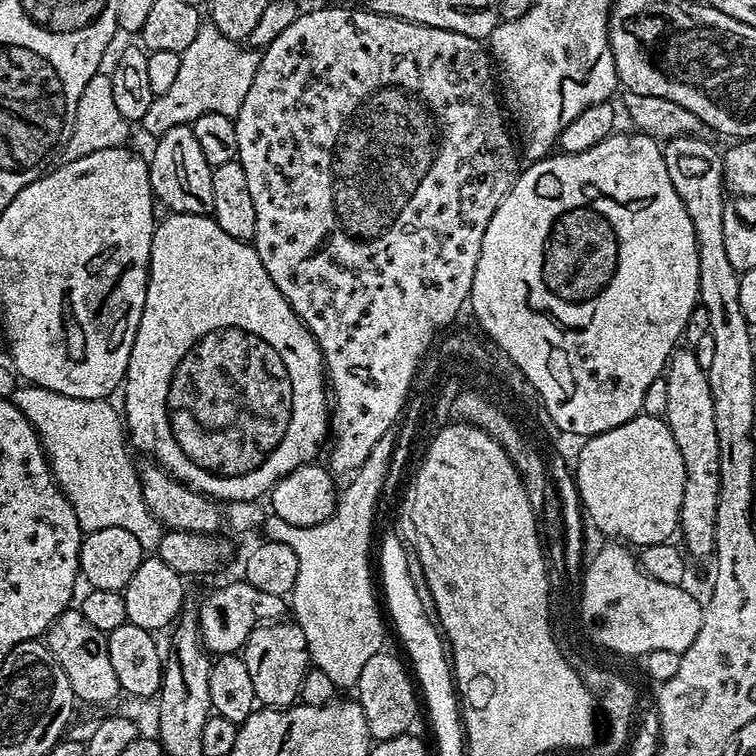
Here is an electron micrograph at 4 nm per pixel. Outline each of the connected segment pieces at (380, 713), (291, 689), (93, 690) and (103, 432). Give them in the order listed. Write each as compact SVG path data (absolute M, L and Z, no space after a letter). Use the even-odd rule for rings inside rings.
M381 650L374 654L366 662L354 687L355 695L366 714L366 726L370 730L373 741L376 742L405 735L411 729L408 727L416 720L418 688L405 661L401 660L396 656L391 656L388 650ZM403 663L406 669L404 669Z
M257 623L242 649L242 657L254 684L256 699L261 705L270 708L291 708L297 703L303 678L310 667L306 636L297 623L284 623Z
M70 606L51 624L46 633L46 643L57 664L62 666L62 670L66 670L66 678L70 678L70 686L77 701L108 704L116 695L121 695L118 674L114 674L114 666L110 663L107 635L90 626L79 607Z
M35 386L17 387L14 403L22 410L25 421L32 424L35 432L40 435L40 442L44 445L43 455L47 456L50 465L50 474L56 480L57 488L64 491L65 500L70 502L81 533L106 530L106 526L118 526L122 530L130 530L130 534L134 534L134 538L138 538L146 550L156 550L162 535L162 525L142 498L140 474L137 465L132 465L133 453L117 405L115 408L107 399L70 398L66 394Z

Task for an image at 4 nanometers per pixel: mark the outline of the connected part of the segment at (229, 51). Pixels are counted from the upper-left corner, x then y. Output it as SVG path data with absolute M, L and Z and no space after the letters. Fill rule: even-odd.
M210 22L201 23L198 34L194 34L194 42L180 53L178 78L174 78L166 94L153 99L142 122L156 124L156 138L159 138L167 128L176 128L182 123L191 125L203 112L217 112L235 118L259 65L259 51L226 38L226 34Z

